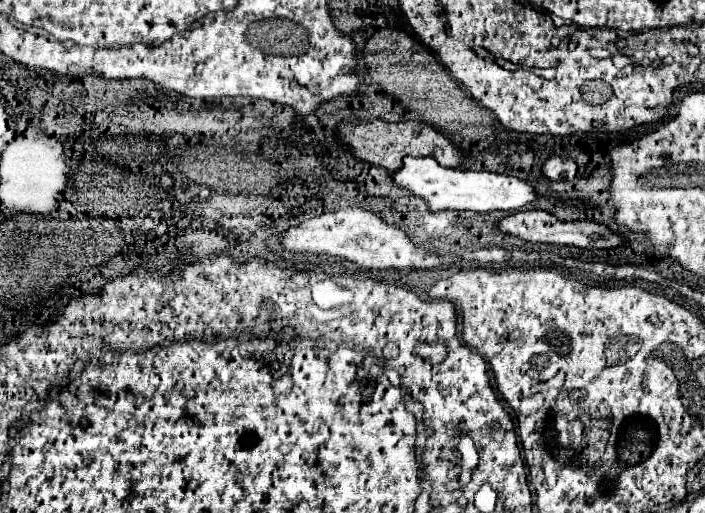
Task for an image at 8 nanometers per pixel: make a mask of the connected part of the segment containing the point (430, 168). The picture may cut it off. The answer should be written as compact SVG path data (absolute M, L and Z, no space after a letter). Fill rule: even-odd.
M403 158L403 168L397 172L389 172L391 182L399 188L409 190L413 196L427 202L429 210L473 210L473 212L491 212L491 210L519 210L531 204L537 196L535 190L507 174L497 172L477 172L477 170L461 170L461 168L443 168L433 158Z

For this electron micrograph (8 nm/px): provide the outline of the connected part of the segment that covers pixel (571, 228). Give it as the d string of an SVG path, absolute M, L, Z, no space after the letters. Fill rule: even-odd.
M525 210L525 212L505 216L495 224L495 228L503 234L509 234L509 236L515 236L515 238L521 238L521 240L527 240L527 242L577 246L577 248L615 248L623 242L617 234L609 232L603 224L595 224L595 222L589 222L589 220L561 222L551 212L545 212L545 210Z

